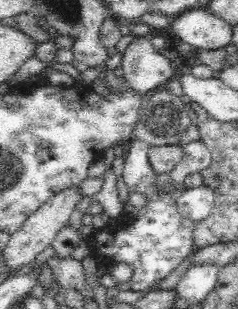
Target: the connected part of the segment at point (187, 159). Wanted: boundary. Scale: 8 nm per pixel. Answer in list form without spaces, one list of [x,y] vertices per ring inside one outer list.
[[[201,140],[192,141],[192,143],[184,146],[183,157],[170,171],[171,177],[169,179],[174,181],[173,185],[176,189],[170,192],[171,196],[176,200],[177,195],[182,193],[186,188],[182,183],[184,177],[190,173],[201,172],[203,169],[206,169],[210,163],[210,151]]]

